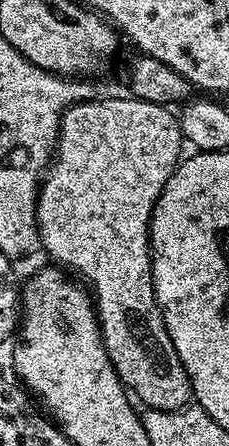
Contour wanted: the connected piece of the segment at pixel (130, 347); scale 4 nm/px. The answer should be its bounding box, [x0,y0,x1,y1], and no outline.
[36,96,193,412]

